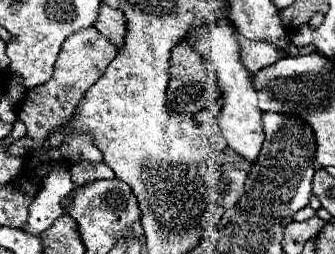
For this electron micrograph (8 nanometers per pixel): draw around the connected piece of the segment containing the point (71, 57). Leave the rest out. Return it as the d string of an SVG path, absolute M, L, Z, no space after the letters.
M83 28L77 34L71 34L61 46L51 80L47 84L27 90L25 98L19 104L17 118L25 122L27 136L45 140L53 128L65 126L73 116L77 102L103 76L105 68L111 64L115 54L117 54L117 48L107 38L103 38L95 28Z

